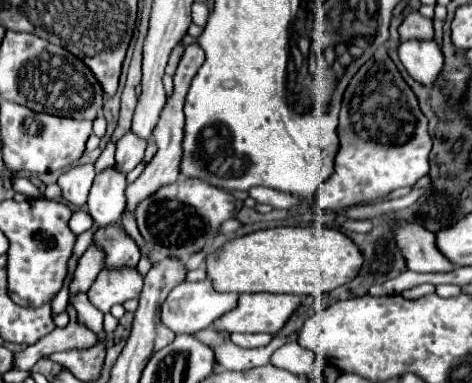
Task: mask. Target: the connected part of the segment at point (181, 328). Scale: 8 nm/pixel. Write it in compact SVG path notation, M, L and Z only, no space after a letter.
M210 279L196 281L196 283L182 283L176 285L170 295L166 297L162 305L162 321L166 327L170 327L174 333L194 333L200 329L210 327L218 317L228 313L238 305L238 295L236 293L220 293L214 289Z

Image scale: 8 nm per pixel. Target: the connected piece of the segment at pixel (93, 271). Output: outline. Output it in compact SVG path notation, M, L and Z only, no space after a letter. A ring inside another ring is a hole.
M90 245L78 263L74 281L70 285L70 293L88 291L98 273L100 273L100 249L92 249L92 245Z

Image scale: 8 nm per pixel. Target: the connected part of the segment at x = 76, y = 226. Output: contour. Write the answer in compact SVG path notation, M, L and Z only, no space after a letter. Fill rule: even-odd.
M78 209L78 211L72 213L72 217L68 221L68 227L74 235L80 235L80 233L84 233L92 227L92 217L88 217L88 213L84 209Z

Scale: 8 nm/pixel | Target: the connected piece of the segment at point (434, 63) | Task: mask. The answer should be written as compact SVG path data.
M406 41L400 45L400 61L414 81L432 87L442 71L444 55L436 41Z

